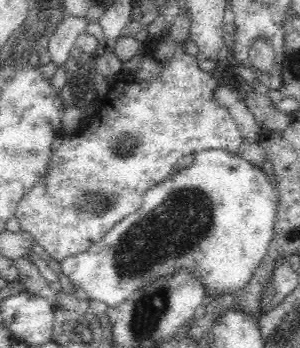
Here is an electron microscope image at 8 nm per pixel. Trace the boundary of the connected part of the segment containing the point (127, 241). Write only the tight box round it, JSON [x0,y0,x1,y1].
[61,149,278,308]

